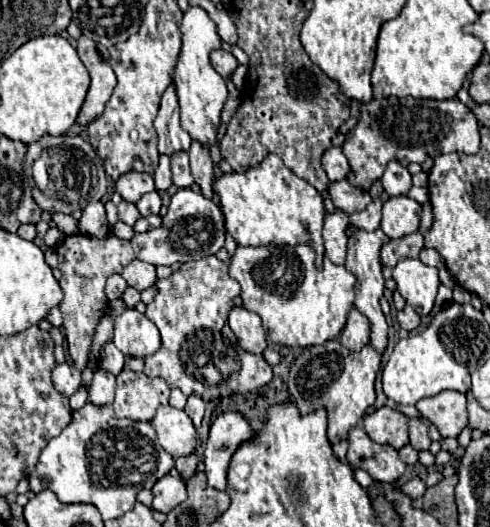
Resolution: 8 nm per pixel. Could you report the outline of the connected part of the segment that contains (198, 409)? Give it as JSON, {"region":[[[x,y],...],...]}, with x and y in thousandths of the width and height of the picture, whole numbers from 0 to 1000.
{"region":[[[388,750],[376,780],[384,784],[384,791],[396,799],[396,810],[404,814],[408,810],[408,799],[416,791],[416,761],[404,750]]]}

